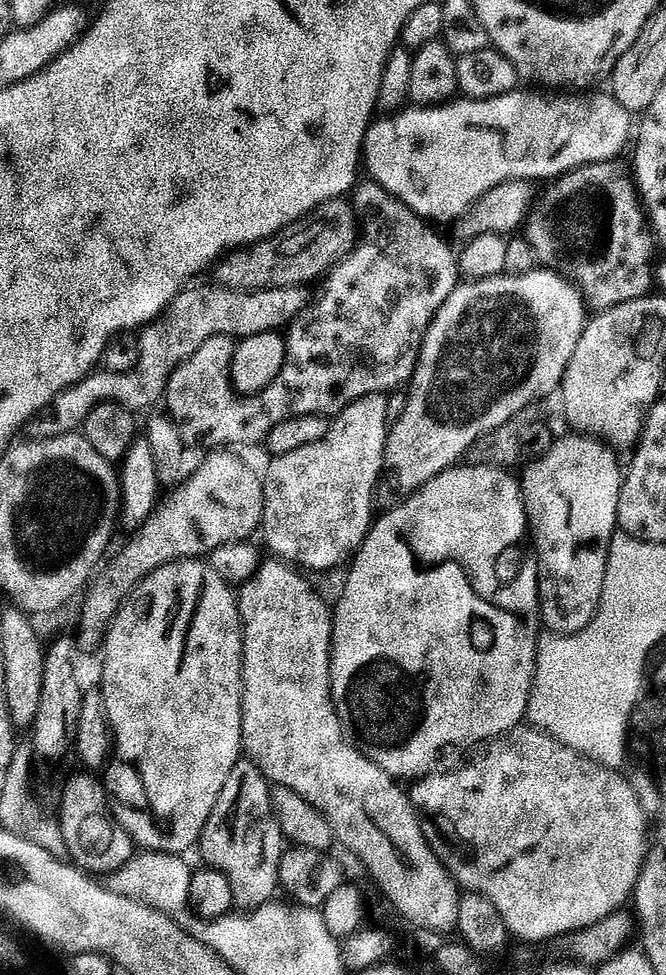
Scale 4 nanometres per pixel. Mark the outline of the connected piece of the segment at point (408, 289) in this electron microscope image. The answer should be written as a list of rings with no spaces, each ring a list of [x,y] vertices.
[[[368,178],[357,183],[354,191],[350,196],[350,203],[356,210],[358,217],[358,243],[352,249],[349,256],[343,256],[342,259],[332,267],[331,272],[323,277],[322,285],[324,289],[320,292],[320,301],[311,309],[313,320],[303,328],[303,323],[296,322],[287,329],[286,339],[288,341],[288,353],[286,354],[286,362],[282,366],[282,370],[278,374],[278,378],[274,378],[274,382],[270,382],[270,386],[264,392],[258,393],[256,396],[243,397],[237,394],[230,387],[230,377],[232,374],[232,356],[229,352],[224,352],[224,344],[220,344],[220,336],[210,338],[204,343],[197,353],[200,360],[196,360],[196,364],[200,364],[200,372],[204,372],[204,380],[208,380],[208,388],[204,388],[204,400],[212,400],[212,420],[216,420],[216,432],[212,432],[212,437],[207,443],[212,446],[231,446],[236,448],[252,448],[255,444],[263,445],[267,441],[270,433],[279,426],[283,420],[291,420],[294,416],[323,416],[325,418],[335,418],[341,412],[346,411],[354,402],[358,402],[367,396],[379,396],[381,394],[391,393],[391,388],[396,388],[399,384],[407,385],[411,381],[412,376],[418,371],[418,365],[422,360],[424,351],[424,342],[428,334],[428,329],[432,327],[438,310],[446,302],[446,298],[450,298],[450,294],[461,283],[460,265],[458,263],[457,253],[452,253],[451,248],[440,238],[435,227],[430,226],[429,221],[424,220],[418,214],[414,214],[414,210],[410,210],[398,198],[394,198],[381,184],[377,184],[375,180]]]

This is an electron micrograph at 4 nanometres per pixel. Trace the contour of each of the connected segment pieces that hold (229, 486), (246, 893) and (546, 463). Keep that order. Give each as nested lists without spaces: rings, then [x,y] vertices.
[[[216,450],[213,452],[216,452],[216,453],[214,453],[213,456],[206,457],[205,460],[202,461],[201,464],[197,466],[196,473],[194,473],[193,476],[190,477],[189,480],[186,481],[185,484],[182,485],[181,488],[177,490],[177,492],[170,493],[168,497],[166,497],[167,495],[165,495],[163,499],[161,499],[159,503],[157,503],[156,511],[152,513],[152,516],[150,517],[150,519],[148,519],[145,522],[145,524],[142,525],[142,527],[135,529],[133,536],[136,536],[136,537],[134,537],[133,540],[130,541],[129,544],[126,545],[125,548],[121,550],[120,557],[118,557],[117,560],[114,561],[113,564],[110,565],[108,569],[106,569],[107,567],[103,569],[103,572],[105,571],[104,577],[102,577],[100,581],[98,581],[99,579],[97,579],[95,583],[93,583],[91,587],[87,589],[86,595],[83,597],[83,600],[85,599],[84,600],[84,613],[82,613],[80,616],[80,644],[78,640],[79,651],[80,651],[80,648],[84,652],[92,652],[95,650],[95,648],[97,651],[97,649],[99,649],[101,645],[103,645],[107,630],[112,624],[112,620],[115,618],[116,613],[119,612],[121,606],[124,605],[124,601],[127,600],[128,597],[132,595],[133,588],[135,588],[136,585],[140,583],[140,581],[147,578],[148,575],[150,575],[154,570],[158,570],[159,568],[161,568],[162,566],[166,566],[167,564],[172,564],[176,560],[190,560],[193,558],[207,557],[211,552],[213,552],[214,550],[218,550],[224,544],[235,544],[237,542],[251,541],[253,539],[252,535],[254,535],[255,532],[257,535],[257,533],[261,531],[261,528],[264,522],[264,481],[263,479],[261,479],[261,477],[258,475],[258,472],[256,476],[255,470],[252,469],[250,465],[243,464],[243,462],[240,461],[239,458],[236,456],[231,456],[231,454],[236,455],[236,454],[233,454],[231,451]]]
[[[247,758],[230,770],[222,794],[200,835],[198,853],[209,869],[222,872],[233,888],[235,907],[253,910],[267,904],[280,888],[280,860],[286,851],[286,838],[282,824],[272,813],[270,781],[260,772],[260,767]]]
[[[572,434],[569,440],[557,439],[552,449],[540,459],[533,459],[531,463],[524,469],[524,480],[522,476],[522,503],[530,525],[530,536],[532,544],[536,547],[536,560],[534,559],[534,567],[538,573],[539,579],[542,581],[542,592],[548,597],[543,597],[542,603],[538,608],[539,619],[544,619],[546,627],[552,631],[557,637],[573,636],[575,632],[580,632],[586,627],[594,617],[600,602],[600,594],[604,585],[604,574],[606,562],[608,561],[608,545],[614,533],[617,531],[616,515],[618,514],[618,498],[620,497],[620,486],[622,483],[622,468],[620,472],[620,464],[616,461],[617,453],[613,451],[609,445],[595,439],[589,438],[583,434]]]

